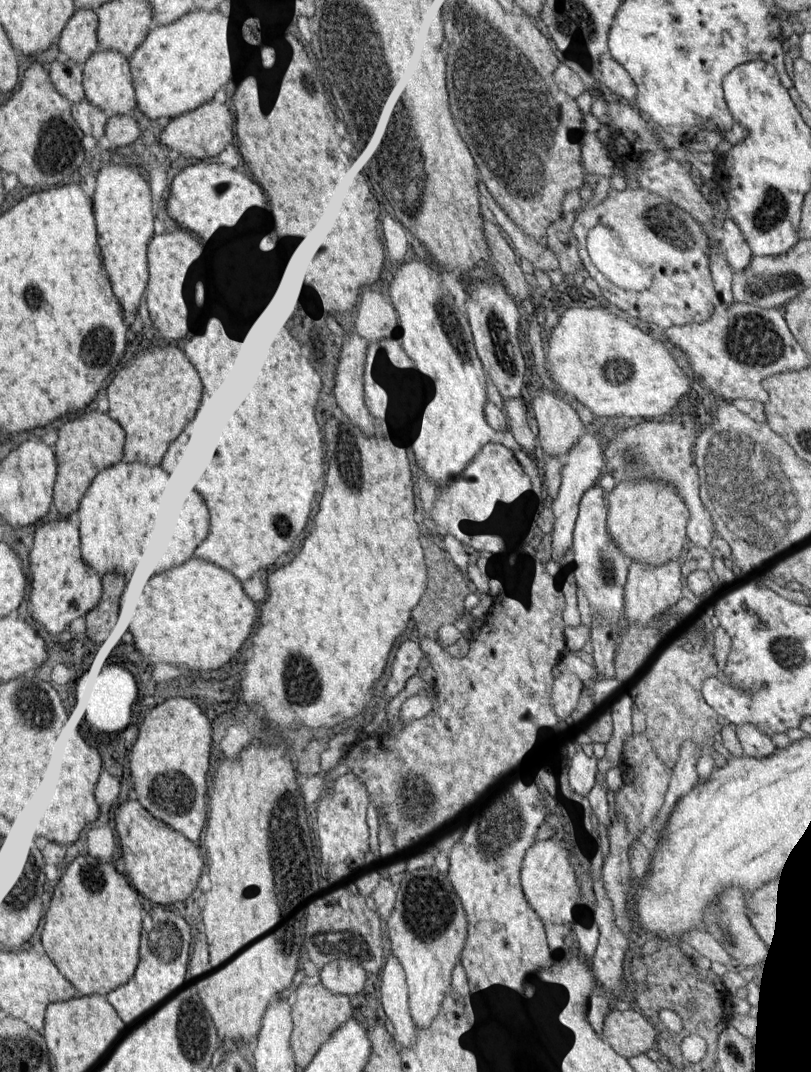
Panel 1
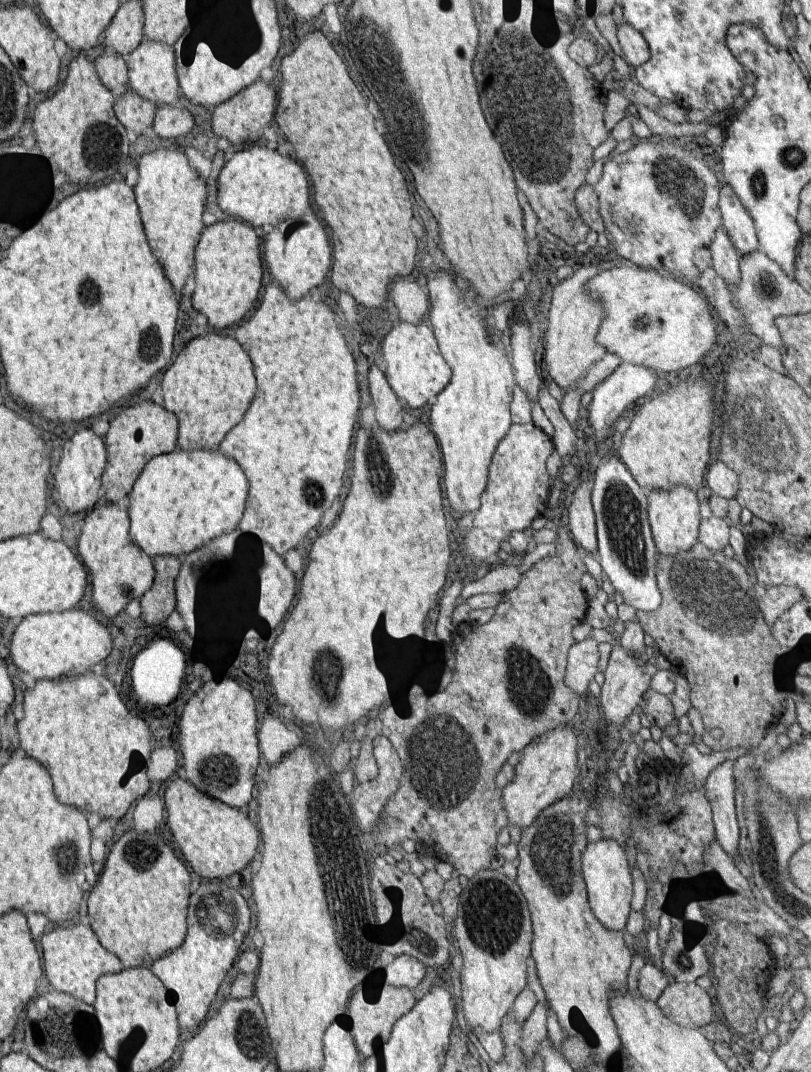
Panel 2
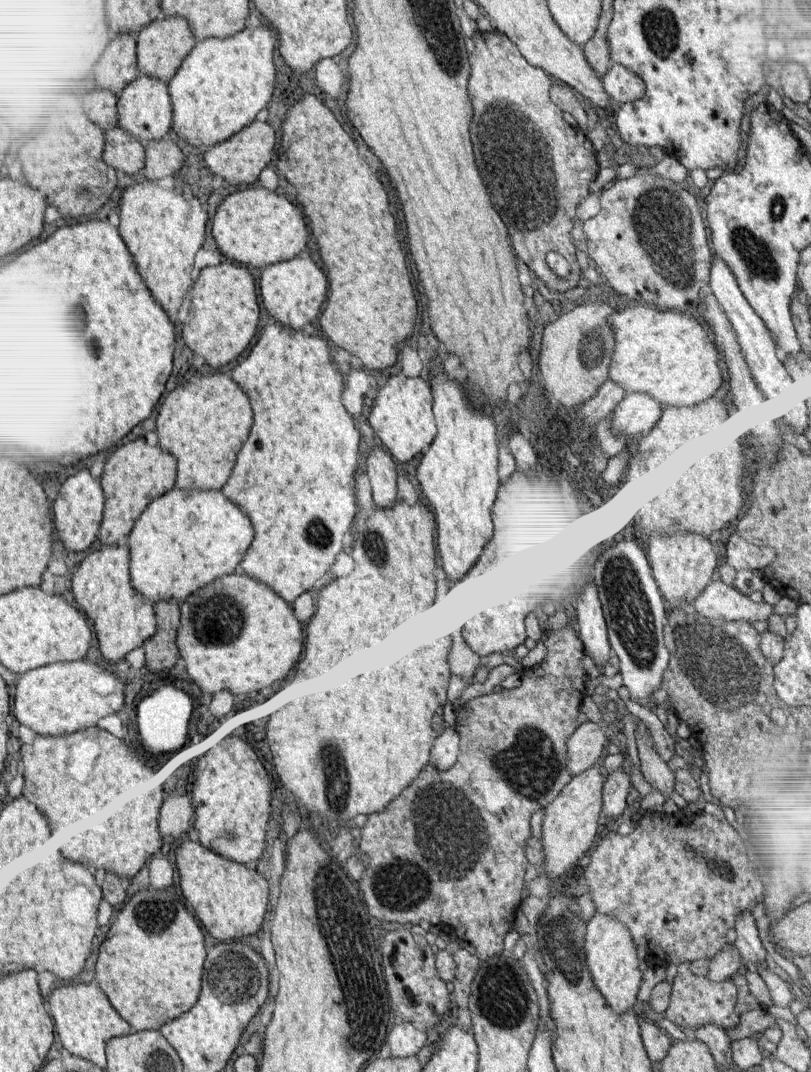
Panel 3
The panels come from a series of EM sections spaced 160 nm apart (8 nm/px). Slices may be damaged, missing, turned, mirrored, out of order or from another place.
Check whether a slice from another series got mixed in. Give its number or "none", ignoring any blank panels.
none

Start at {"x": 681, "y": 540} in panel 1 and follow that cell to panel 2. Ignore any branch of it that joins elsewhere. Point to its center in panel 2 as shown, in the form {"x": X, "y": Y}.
{"x": 668, "y": 445}

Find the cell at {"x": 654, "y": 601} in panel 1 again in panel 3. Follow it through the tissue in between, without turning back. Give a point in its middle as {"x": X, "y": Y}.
{"x": 683, "y": 566}

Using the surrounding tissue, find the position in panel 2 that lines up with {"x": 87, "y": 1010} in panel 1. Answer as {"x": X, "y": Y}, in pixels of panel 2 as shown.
{"x": 136, "y": 990}

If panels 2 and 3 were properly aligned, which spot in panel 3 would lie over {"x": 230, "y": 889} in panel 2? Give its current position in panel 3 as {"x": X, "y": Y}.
{"x": 241, "y": 958}

